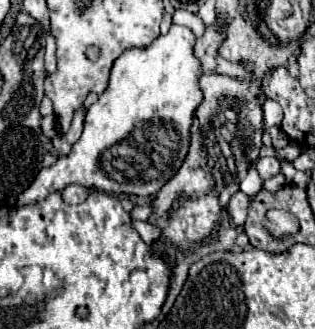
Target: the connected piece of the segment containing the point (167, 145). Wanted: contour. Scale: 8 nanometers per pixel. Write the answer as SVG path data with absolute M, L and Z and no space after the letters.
M173 23L169 31L157 37L149 47L131 47L121 53L113 63L109 87L87 111L81 139L71 147L69 155L61 155L51 167L39 171L35 183L31 183L31 187L21 193L17 205L37 203L47 195L61 191L73 183L81 183L117 195L125 193L149 197L155 195L167 181L171 181L189 153L191 123L195 117L195 109L203 101L203 91L199 87L199 77L203 71L201 61L193 53L195 41L197 37L189 27Z

